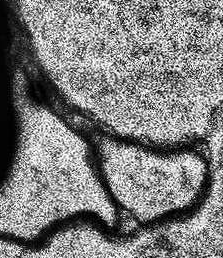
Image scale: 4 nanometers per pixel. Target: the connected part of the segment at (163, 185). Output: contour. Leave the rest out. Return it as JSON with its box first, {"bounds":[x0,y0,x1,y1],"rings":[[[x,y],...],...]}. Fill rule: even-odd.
{"bounds":[98,135,204,223],"rings":[[[119,135],[102,136],[98,144],[102,154],[111,153],[111,157],[103,159],[107,190],[124,214],[136,217],[139,223],[159,223],[192,208],[202,197],[204,186],[201,177],[199,181],[199,157],[194,148],[151,147],[148,153],[139,153],[139,157],[123,157],[123,140]],[[103,145],[115,145],[115,149],[103,149]]]}

